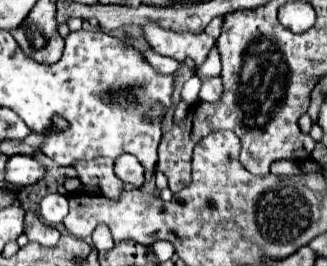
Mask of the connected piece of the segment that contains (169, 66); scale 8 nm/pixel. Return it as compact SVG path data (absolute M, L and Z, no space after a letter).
M147 50L147 52L145 52L145 58L147 58L147 62L149 62L159 74L173 74L173 72L177 72L177 68L179 68L179 62L177 62L177 60L159 56L159 54L153 52L153 50Z

